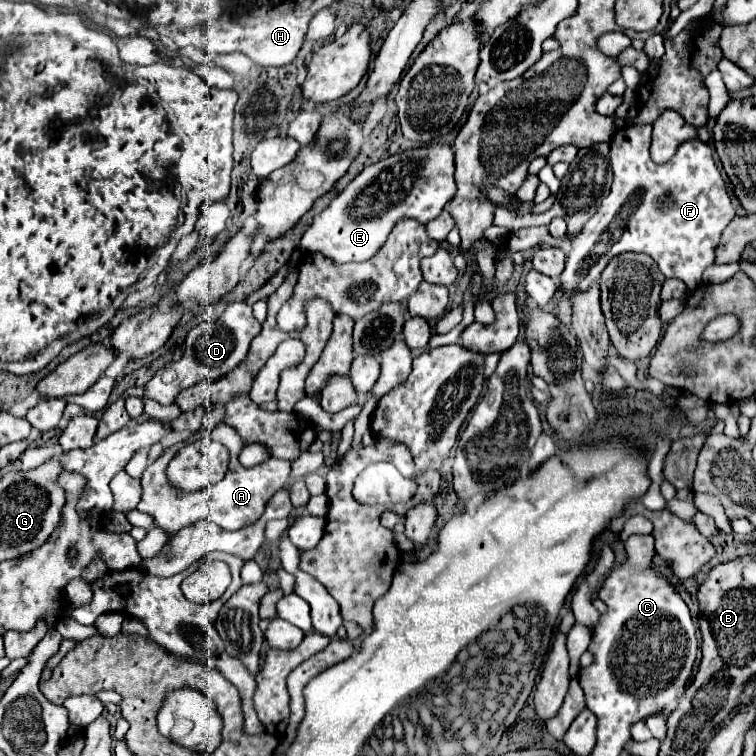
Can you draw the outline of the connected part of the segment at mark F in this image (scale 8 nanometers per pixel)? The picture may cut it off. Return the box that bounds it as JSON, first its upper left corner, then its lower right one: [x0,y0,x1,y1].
[551,124,735,318]

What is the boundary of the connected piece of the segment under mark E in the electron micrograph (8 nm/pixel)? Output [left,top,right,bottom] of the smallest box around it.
[299,142,455,264]

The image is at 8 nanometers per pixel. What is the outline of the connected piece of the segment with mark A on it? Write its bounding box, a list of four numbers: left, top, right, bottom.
[139,424,291,534]

